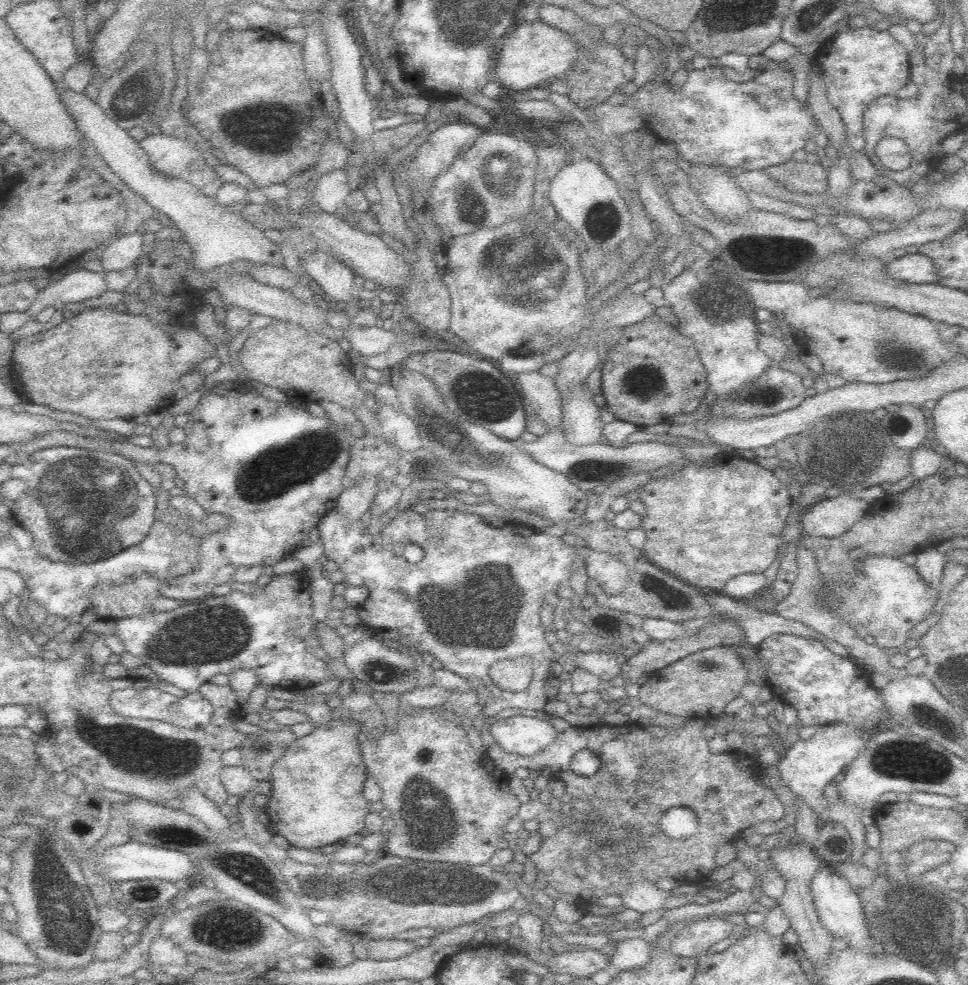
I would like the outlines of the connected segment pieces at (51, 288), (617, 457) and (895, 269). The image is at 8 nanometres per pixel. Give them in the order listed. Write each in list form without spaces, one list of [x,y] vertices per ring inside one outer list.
[[[83,268],[67,273],[59,280],[40,288],[33,303],[25,312],[33,319],[45,308],[53,307],[58,302],[63,305],[82,301],[89,302],[106,291],[104,272],[91,272]]]
[[[541,428],[536,441],[524,442],[519,440],[516,442],[516,447],[520,451],[526,451],[535,462],[542,462],[545,468],[552,468],[552,470],[564,474],[570,482],[581,488],[585,493],[588,490],[593,491],[600,484],[608,486],[612,482],[618,482],[624,476],[651,474],[654,477],[659,473],[673,471],[676,467],[686,463],[686,455],[677,445],[670,448],[670,445],[666,446],[666,444],[648,440],[625,444],[621,447],[610,445],[605,441],[576,446],[565,440],[562,428]]]
[[[920,252],[895,259],[890,257],[886,261],[886,271],[890,277],[902,282],[924,284],[938,280],[938,267],[930,257]]]

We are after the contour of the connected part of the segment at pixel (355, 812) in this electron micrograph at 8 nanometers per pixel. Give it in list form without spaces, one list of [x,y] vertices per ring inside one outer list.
[[[348,716],[345,720],[330,718],[326,724],[314,727],[307,736],[297,738],[274,763],[270,773],[272,791],[263,810],[270,821],[270,831],[284,836],[296,848],[322,848],[342,838],[363,833],[370,806],[362,796],[366,780],[366,765],[362,762],[360,728],[366,723],[362,718]]]

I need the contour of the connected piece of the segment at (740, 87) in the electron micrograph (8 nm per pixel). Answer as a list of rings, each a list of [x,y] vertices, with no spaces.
[[[690,67],[683,84],[677,85],[672,80],[647,82],[639,86],[634,94],[628,95],[628,100],[620,108],[636,109],[646,136],[670,140],[676,145],[679,158],[693,165],[714,162],[728,168],[740,166],[744,170],[762,170],[788,162],[807,140],[812,140],[820,131],[820,128],[814,128],[816,120],[807,102],[800,104],[794,97],[792,82],[797,75],[794,70],[778,67],[758,72],[752,80],[735,82],[724,78],[724,73],[718,68]]]

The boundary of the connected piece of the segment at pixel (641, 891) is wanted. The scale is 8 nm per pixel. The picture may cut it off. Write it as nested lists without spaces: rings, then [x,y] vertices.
[[[640,880],[628,886],[621,896],[623,898],[622,908],[631,908],[643,915],[646,912],[664,911],[663,904],[669,897],[669,892],[660,890],[655,883]]]

